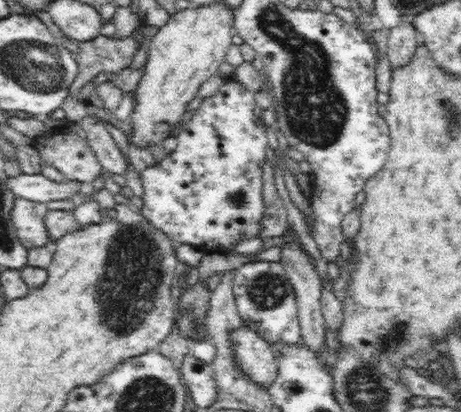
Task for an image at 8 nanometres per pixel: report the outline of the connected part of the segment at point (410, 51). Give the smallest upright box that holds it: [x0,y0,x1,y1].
[387,18,422,68]

